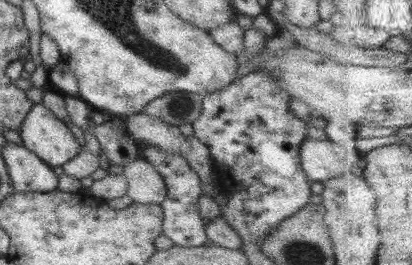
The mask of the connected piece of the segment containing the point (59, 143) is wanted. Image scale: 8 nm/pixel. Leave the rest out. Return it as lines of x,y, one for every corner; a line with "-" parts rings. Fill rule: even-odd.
32,103
19,126
22,145
50,167
61,166
79,152
79,142
42,103

